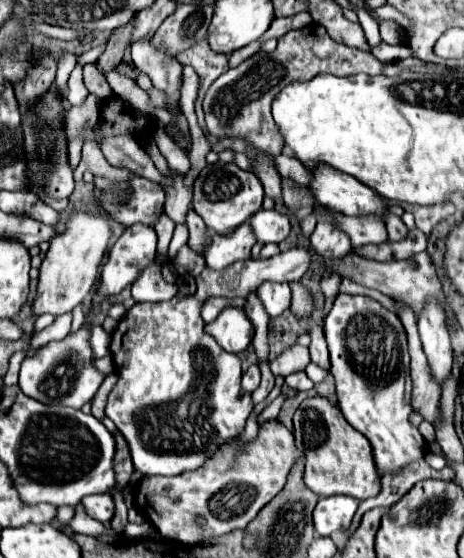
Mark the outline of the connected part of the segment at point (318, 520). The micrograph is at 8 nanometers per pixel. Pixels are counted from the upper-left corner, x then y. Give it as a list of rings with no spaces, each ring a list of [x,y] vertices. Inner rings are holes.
[[[353,497],[319,499],[319,503],[313,511],[317,535],[329,537],[333,531],[347,531],[353,515],[357,511],[357,505],[359,505],[359,501]]]

